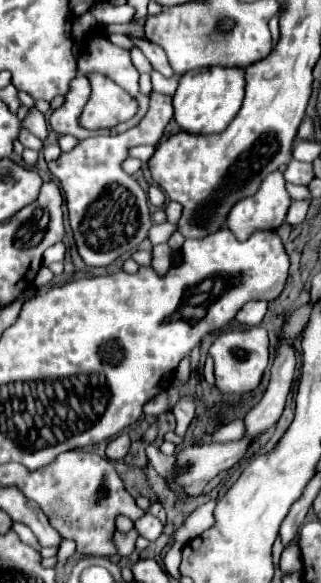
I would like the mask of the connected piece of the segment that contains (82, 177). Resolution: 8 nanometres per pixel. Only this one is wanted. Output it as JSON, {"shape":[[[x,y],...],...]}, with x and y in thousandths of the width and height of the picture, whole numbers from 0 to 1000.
{"shape":[[[470,158],[470,182],[452,202],[408,223],[358,233],[296,233],[246,240],[215,261],[196,261],[178,274],[153,278],[153,292],[184,305],[202,329],[215,360],[215,384],[240,429],[277,456],[340,456],[383,432],[427,425],[464,401],[470,367],[458,357],[458,333],[445,322],[377,292],[377,278],[396,271],[396,257],[427,247],[495,244],[520,209],[539,199],[533,165]]]}

